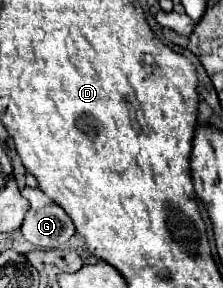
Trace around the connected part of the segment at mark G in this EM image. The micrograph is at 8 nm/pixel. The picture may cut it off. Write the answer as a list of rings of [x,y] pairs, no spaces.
[[[24,188],[22,196],[30,202],[30,210],[20,226],[22,236],[42,250],[54,250],[62,246],[74,234],[70,216],[54,204],[40,188]]]

